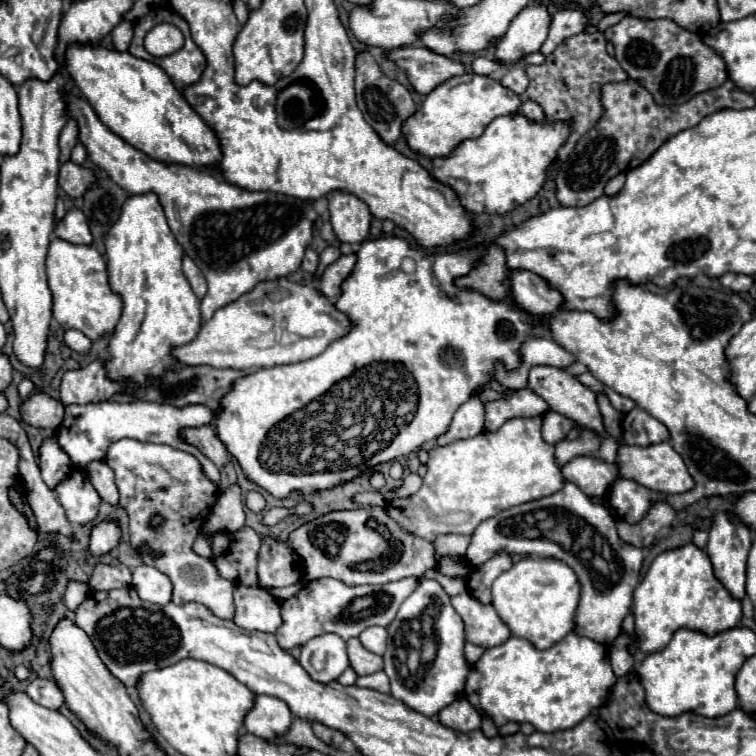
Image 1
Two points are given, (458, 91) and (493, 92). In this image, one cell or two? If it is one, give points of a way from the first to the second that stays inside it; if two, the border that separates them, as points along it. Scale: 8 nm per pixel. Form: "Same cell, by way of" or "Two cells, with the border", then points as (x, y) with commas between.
Same cell, by way of (479, 103)

